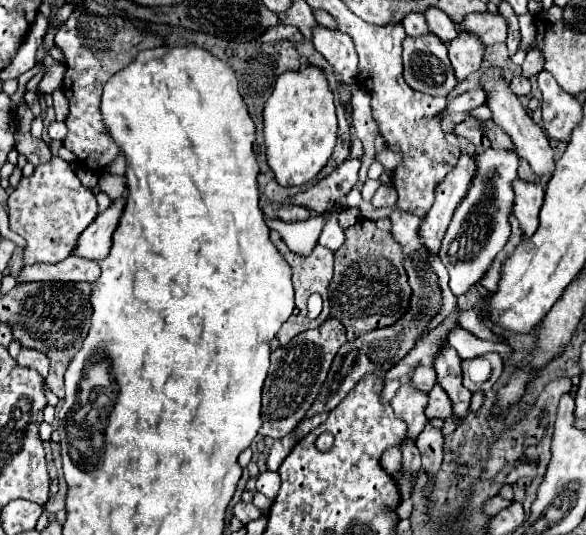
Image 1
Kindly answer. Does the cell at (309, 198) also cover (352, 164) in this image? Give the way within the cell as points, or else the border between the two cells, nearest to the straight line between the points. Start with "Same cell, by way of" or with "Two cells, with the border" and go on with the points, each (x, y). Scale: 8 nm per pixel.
Same cell, by way of (311, 193), (338, 178)

